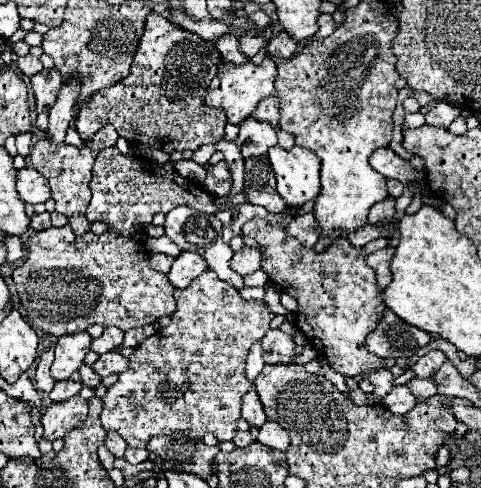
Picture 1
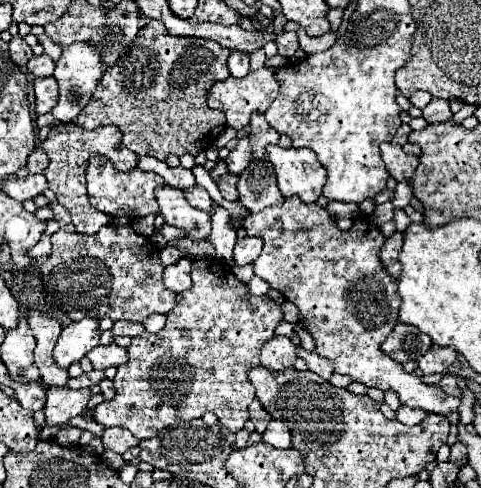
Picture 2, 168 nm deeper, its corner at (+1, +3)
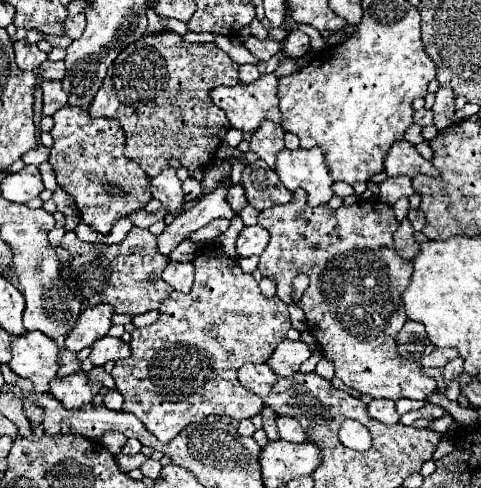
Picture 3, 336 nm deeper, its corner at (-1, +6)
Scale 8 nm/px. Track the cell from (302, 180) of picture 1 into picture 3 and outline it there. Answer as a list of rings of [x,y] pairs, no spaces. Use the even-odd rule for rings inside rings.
[[[320,147],[310,151],[280,151],[276,157],[276,173],[288,191],[296,191],[298,187],[304,189],[308,193],[308,205],[312,207],[328,203],[334,195],[334,181]]]

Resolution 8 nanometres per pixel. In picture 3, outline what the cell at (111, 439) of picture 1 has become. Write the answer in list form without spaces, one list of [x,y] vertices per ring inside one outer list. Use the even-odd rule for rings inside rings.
[[[104,433],[102,437],[102,445],[112,453],[112,455],[118,455],[122,451],[122,447],[126,445],[126,437],[122,433]]]

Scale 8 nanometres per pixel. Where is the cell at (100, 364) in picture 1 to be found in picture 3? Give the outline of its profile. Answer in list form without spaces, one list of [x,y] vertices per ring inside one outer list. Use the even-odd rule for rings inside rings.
[[[102,337],[100,341],[96,341],[92,345],[92,353],[90,353],[90,361],[98,367],[104,365],[106,361],[118,361],[118,359],[126,359],[130,355],[130,347],[128,343],[124,343],[122,339],[116,337]]]

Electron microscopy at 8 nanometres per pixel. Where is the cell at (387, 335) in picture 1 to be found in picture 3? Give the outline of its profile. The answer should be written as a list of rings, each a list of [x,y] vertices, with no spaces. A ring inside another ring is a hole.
[[[410,319],[404,323],[400,333],[396,335],[396,345],[398,345],[398,353],[408,361],[420,361],[422,357],[434,351],[434,345],[426,335],[424,325]]]

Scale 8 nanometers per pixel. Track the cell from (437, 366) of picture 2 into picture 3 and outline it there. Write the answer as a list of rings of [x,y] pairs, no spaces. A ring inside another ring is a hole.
[[[434,349],[430,355],[426,355],[420,363],[422,363],[422,367],[444,367],[448,361],[452,361],[452,359],[456,359],[458,357],[458,353],[456,353],[456,349]]]

